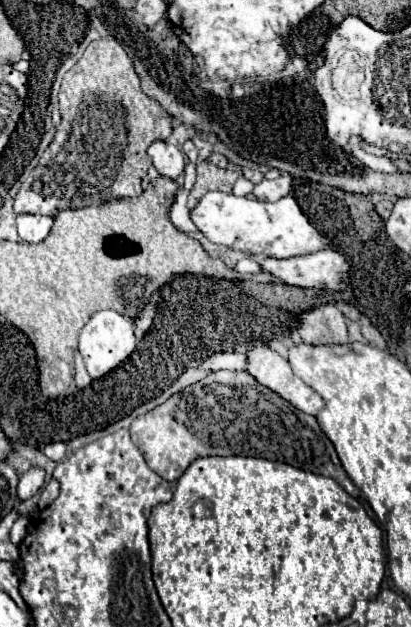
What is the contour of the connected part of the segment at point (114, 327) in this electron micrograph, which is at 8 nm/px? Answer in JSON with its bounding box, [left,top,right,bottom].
[78,310,136,378]

